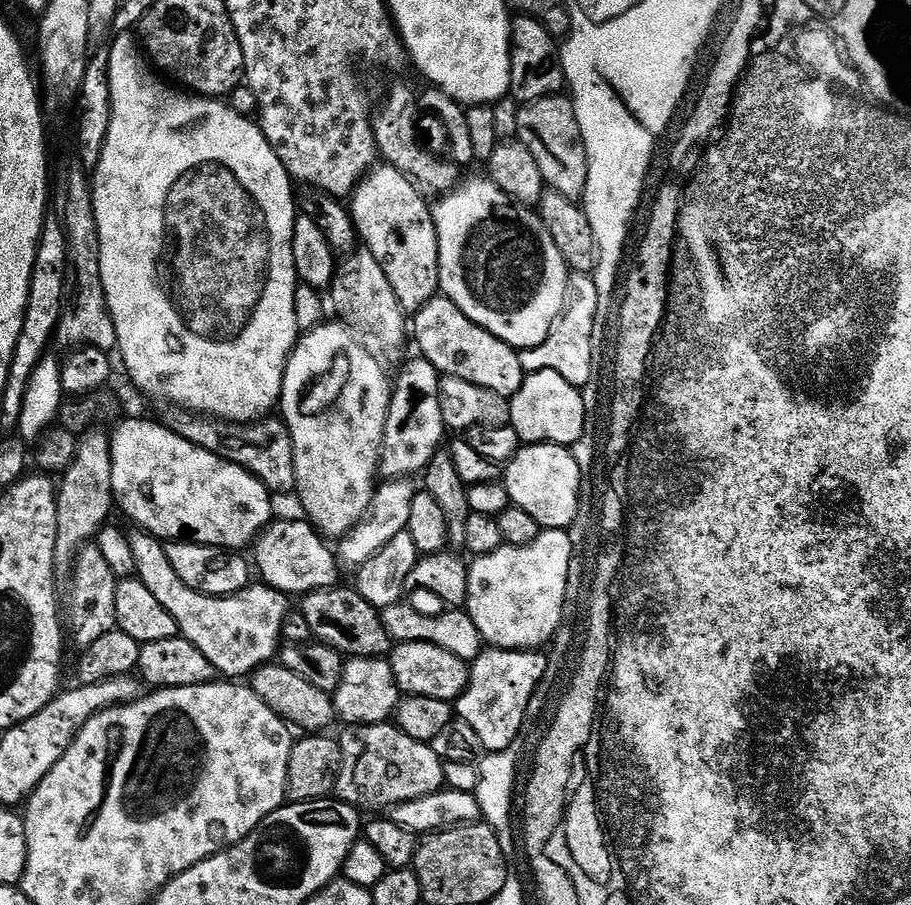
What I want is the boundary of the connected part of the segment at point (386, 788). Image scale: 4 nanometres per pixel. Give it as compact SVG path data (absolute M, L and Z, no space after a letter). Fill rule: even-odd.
M395 723L370 724L363 729L364 749L360 752L360 769L352 792L364 804L391 809L408 800L420 799L445 787L445 761L440 760L431 743L415 740Z

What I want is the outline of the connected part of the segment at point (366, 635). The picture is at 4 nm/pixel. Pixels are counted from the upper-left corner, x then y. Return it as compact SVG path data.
M337 586L334 588L319 588L303 597L304 620L308 628L316 632L320 628L319 639L332 645L341 654L351 657L387 657L386 646L394 646L394 641L384 625L381 609L375 608L355 587Z

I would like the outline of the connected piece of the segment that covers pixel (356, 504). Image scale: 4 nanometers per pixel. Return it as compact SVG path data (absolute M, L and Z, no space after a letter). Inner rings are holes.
M323 322L305 331L288 359L278 405L279 411L284 411L282 420L293 444L296 475L294 492L300 495L300 504L305 512L303 515L311 521L317 532L328 538L347 535L372 504L378 487L388 405L394 389L390 380L388 384L383 366L356 341L355 335L357 333L351 327L340 322Z

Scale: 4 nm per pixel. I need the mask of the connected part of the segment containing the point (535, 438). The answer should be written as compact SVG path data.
M547 366L537 372L527 373L524 384L510 400L510 425L524 444L579 445L588 417L586 396L582 393L584 392L568 382L562 373L556 372L555 367Z

